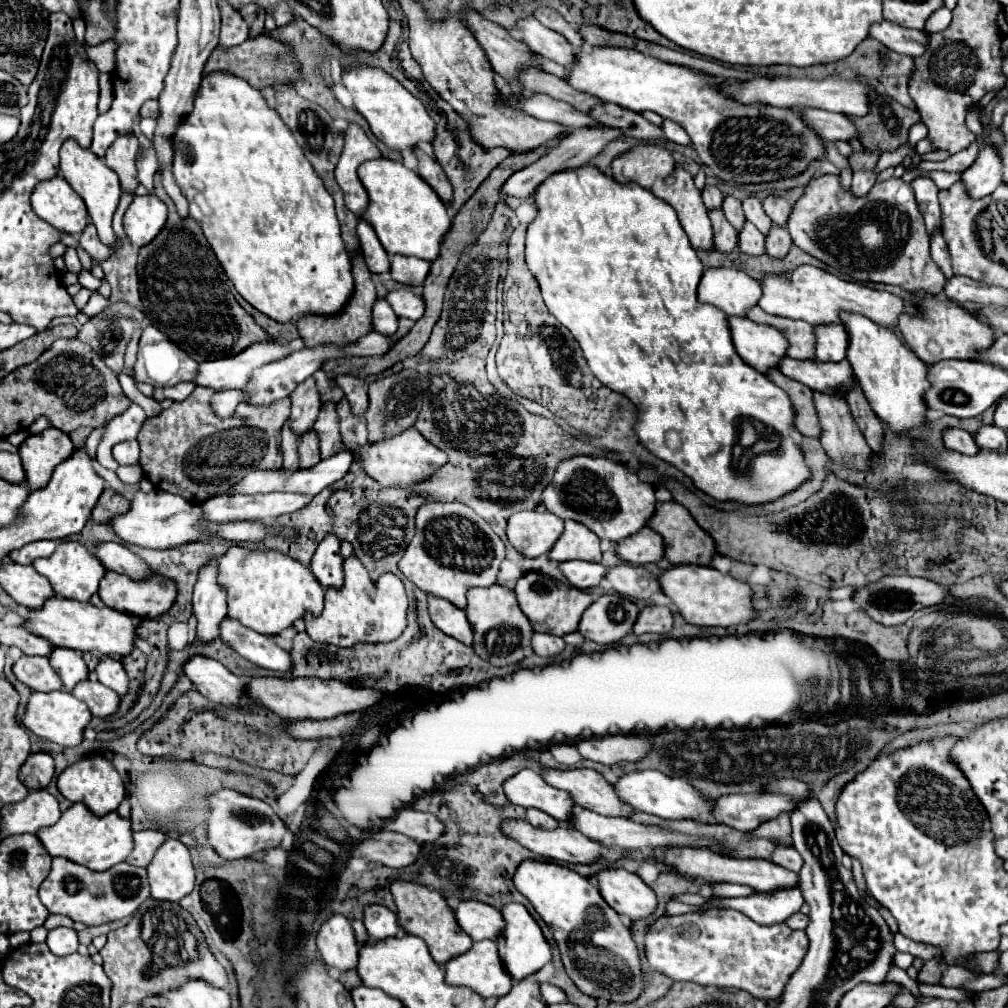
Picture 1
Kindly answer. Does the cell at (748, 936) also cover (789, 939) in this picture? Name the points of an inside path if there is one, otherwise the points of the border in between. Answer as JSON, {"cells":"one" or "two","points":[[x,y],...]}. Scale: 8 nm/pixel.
{"cells":"one","points":[[752,955],[774,954],[787,957],[791,946]]}

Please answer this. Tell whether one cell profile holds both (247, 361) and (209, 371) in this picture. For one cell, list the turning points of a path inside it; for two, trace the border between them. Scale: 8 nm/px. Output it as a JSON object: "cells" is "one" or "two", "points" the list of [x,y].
{"cells":"one","points":[[229,369]]}

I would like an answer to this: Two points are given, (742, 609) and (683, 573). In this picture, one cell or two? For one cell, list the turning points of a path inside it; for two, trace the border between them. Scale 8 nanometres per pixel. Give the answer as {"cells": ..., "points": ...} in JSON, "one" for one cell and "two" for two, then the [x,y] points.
{"cells":"one","points":[[707,596]]}

